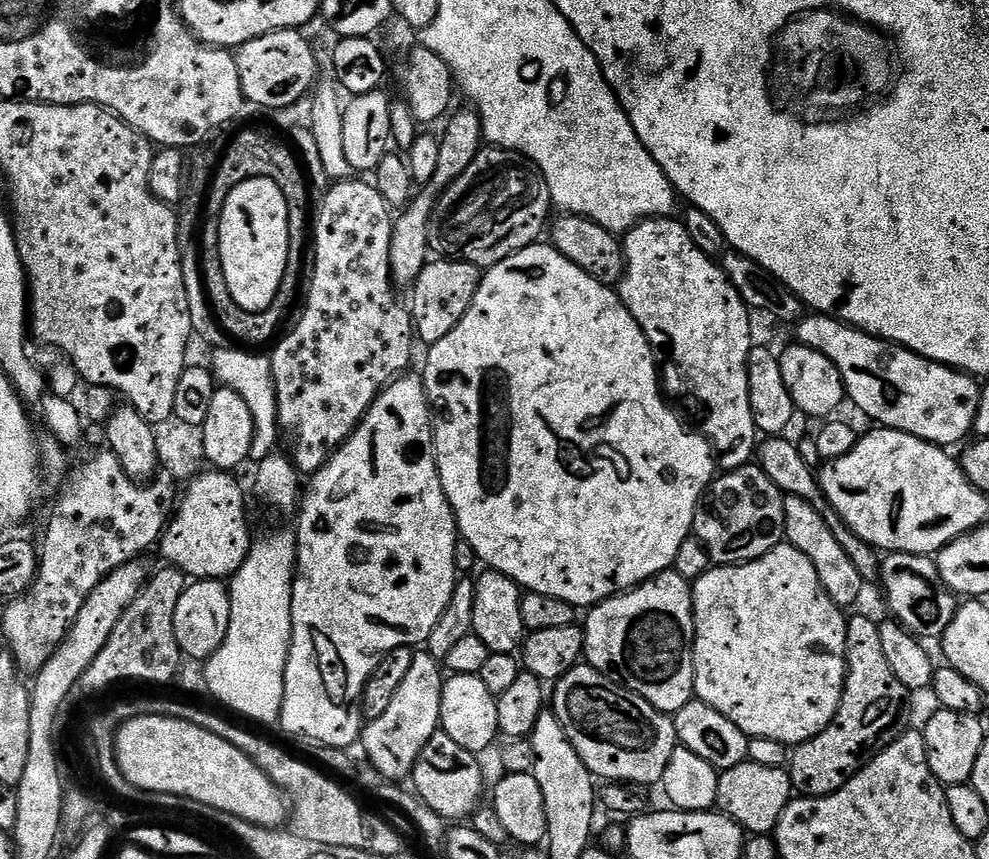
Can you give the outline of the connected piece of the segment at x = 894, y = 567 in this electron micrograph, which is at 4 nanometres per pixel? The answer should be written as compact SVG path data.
M890 552L879 561L879 586L884 587L891 619L921 641L939 641L946 626L954 622L958 596L943 584L942 575L932 556Z

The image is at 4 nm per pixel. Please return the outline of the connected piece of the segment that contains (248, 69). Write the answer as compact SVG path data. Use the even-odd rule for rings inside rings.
M280 28L277 32L268 32L265 36L246 42L241 48L235 49L234 55L238 66L238 78L242 82L244 99L249 105L257 104L260 108L288 108L300 99L307 97L317 83L316 52L308 45L303 31L294 28Z

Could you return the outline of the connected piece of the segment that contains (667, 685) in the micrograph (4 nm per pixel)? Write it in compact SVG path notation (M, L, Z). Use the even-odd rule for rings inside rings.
M676 571L659 572L645 584L603 600L582 620L583 659L587 667L609 678L617 676L628 691L646 698L651 706L667 714L682 710L682 706L693 700L696 690L692 657L692 643L696 640L692 584Z

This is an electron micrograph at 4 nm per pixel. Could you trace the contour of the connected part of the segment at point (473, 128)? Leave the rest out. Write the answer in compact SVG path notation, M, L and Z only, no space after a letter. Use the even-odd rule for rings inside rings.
M465 108L447 119L447 126L439 137L439 150L437 167L434 170L430 182L423 185L417 194L409 200L406 207L395 217L392 225L392 241L390 242L389 266L392 271L393 285L411 286L422 274L424 265L430 260L430 245L428 242L428 226L432 212L436 208L436 202L440 199L441 194L449 185L465 172L467 166L477 156L482 147L483 128L481 126L480 116L475 109Z

